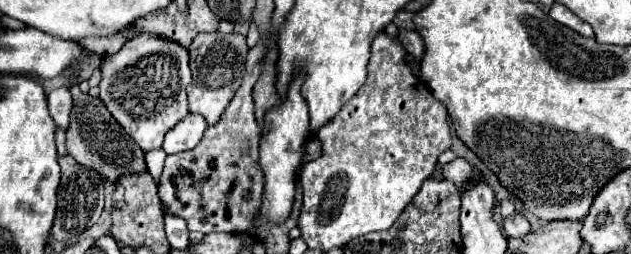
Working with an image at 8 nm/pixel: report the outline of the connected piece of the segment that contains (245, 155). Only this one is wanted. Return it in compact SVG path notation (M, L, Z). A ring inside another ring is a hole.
M259 40L255 48L249 50L247 62L245 62L245 76L235 92L233 100L225 108L223 116L217 124L207 126L203 140L197 144L197 148L189 152L171 154L165 160L165 170L159 178L159 200L169 210L169 214L179 216L187 222L189 230L197 230L203 234L209 232L245 232L247 226L251 226L255 214L261 206L261 194L263 194L263 172L259 168L259 126L253 114L253 98L251 90L255 84L255 78L259 78L259 66L263 60L267 48L267 40Z

